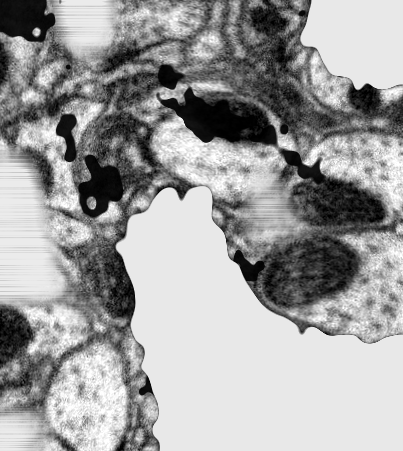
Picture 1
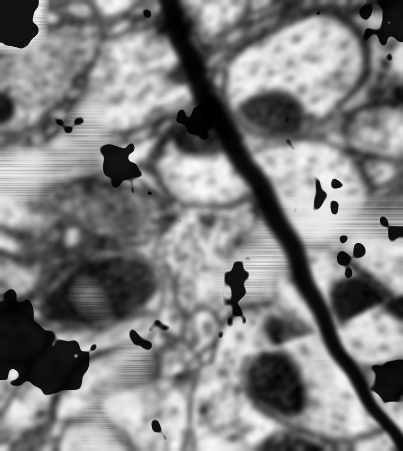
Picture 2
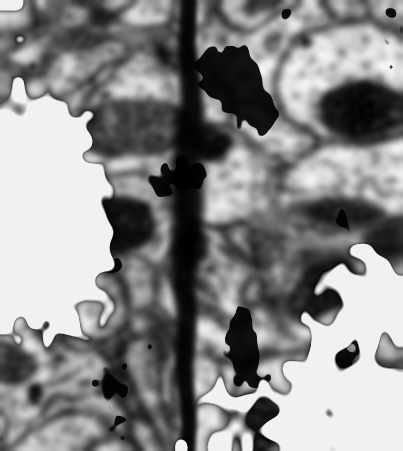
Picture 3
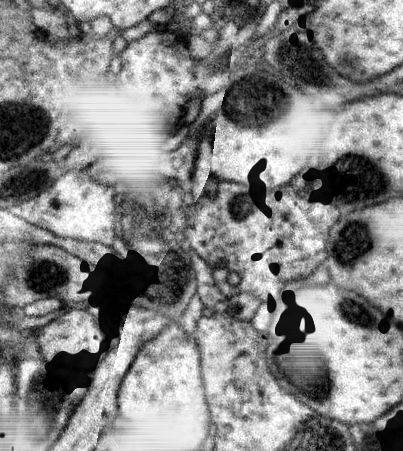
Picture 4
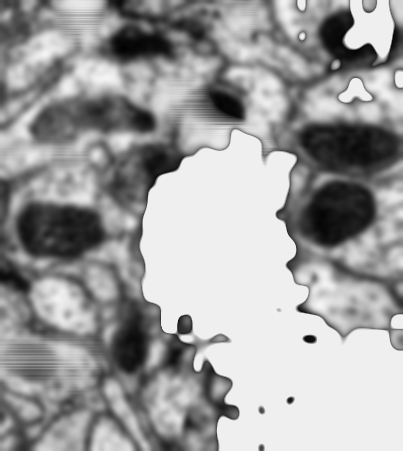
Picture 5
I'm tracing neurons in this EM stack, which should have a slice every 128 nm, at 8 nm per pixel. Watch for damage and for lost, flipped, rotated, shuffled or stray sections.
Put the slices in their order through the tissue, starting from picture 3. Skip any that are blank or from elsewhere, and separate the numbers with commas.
3, 5, 1, 4, 2

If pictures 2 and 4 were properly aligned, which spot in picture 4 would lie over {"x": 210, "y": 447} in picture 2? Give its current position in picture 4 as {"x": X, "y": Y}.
{"x": 236, "y": 430}

